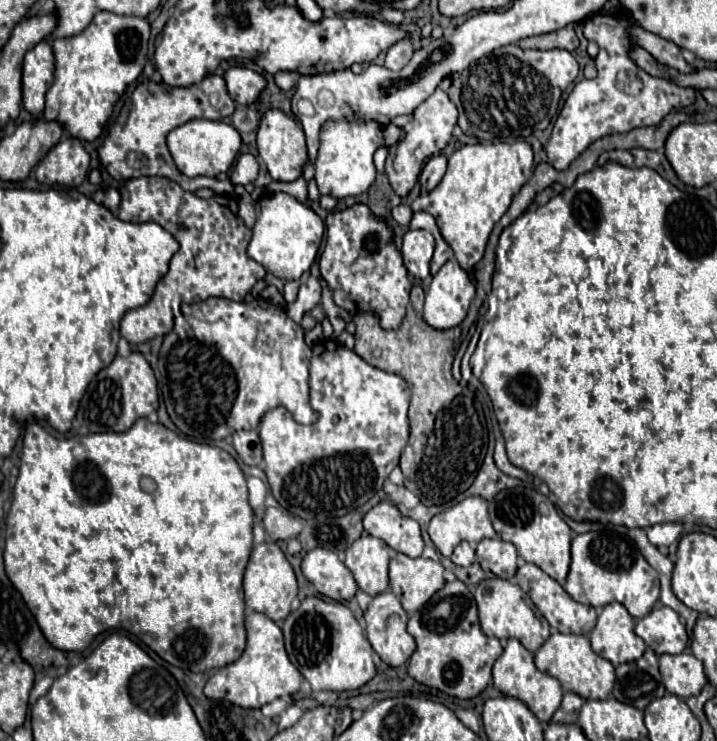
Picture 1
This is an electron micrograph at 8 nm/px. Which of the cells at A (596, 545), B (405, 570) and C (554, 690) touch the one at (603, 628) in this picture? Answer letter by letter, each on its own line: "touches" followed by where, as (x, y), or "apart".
A: touches (622, 605)
B: apart
C: apart

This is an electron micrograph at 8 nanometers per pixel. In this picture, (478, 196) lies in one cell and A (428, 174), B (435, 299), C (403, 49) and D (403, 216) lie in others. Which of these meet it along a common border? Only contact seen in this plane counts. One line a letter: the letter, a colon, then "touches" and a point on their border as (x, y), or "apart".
A: touches (438, 182)
B: touches (460, 265)
C: apart
D: touches (410, 207)

